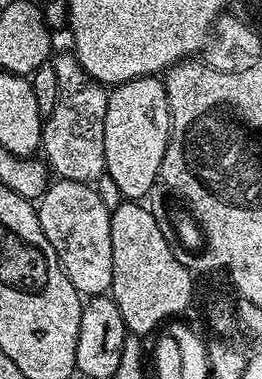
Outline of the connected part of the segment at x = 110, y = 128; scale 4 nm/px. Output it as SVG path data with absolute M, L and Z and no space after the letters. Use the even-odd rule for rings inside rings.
M153 75L151 77L139 77L133 81L124 81L121 85L115 86L115 88L109 92L108 106L106 107L106 143L104 144L106 163L104 164L104 168L106 170L107 177L114 179L114 183L118 183L118 191L122 191L122 195L125 199L144 199L144 196L146 196L152 188L157 188L160 168L162 167L162 155L166 155L166 147L168 146L168 141L171 137L172 120L170 119L168 96L164 90L164 82L159 76Z

